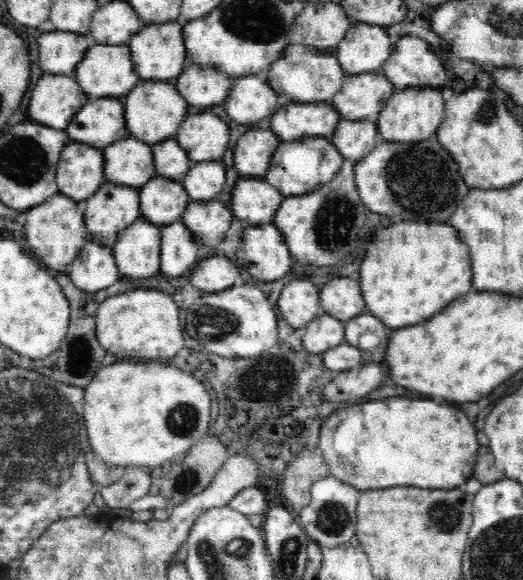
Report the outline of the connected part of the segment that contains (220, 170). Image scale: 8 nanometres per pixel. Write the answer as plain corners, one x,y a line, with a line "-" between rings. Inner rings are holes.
222,161
192,163
180,182
190,201
216,200
226,182
226,168

